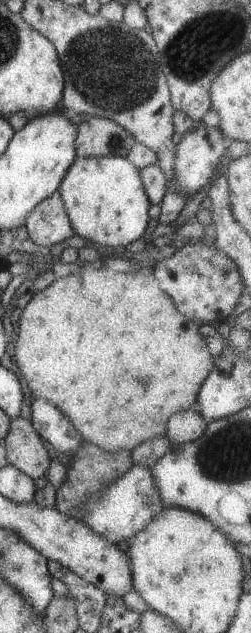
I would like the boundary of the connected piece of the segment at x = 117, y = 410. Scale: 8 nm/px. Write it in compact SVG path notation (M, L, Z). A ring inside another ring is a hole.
M109 268L100 270L88 269L72 276L57 278L48 288L38 292L30 300L30 303L20 314L18 326L18 338L16 338L16 365L26 384L32 390L33 398L42 398L50 402L54 408L58 408L62 415L74 426L74 429L82 436L82 439L101 450L108 452L132 451L146 440L165 436L166 424L175 413L196 407L197 397L202 387L202 382L214 369L215 362L212 359L206 342L200 336L199 322L194 322L178 312L174 302L159 288L158 280L152 273L137 271L132 273L118 273Z

